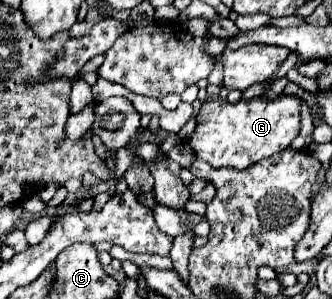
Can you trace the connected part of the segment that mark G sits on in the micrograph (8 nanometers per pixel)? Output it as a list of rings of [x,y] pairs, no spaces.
[[[283,94],[275,100],[253,98],[249,102],[239,100],[237,104],[225,98],[205,102],[197,114],[197,128],[189,138],[189,146],[197,158],[213,168],[245,170],[263,158],[279,154],[295,140],[301,130],[301,104],[303,100]]]

